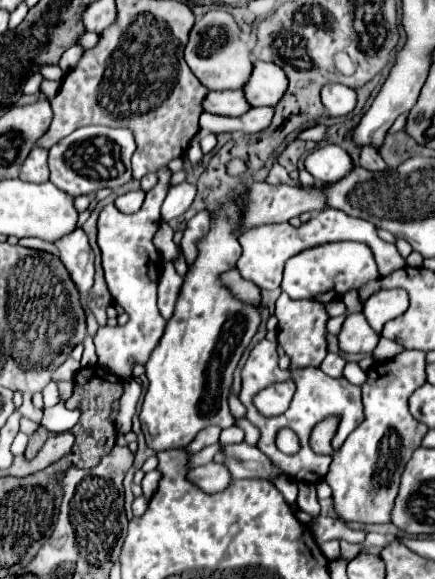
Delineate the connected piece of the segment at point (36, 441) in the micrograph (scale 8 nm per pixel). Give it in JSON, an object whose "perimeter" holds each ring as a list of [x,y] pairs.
{"perimeter":[[[40,428],[30,440],[28,440],[28,448],[26,448],[26,458],[34,458],[36,454],[38,454],[38,450],[44,446],[44,442],[48,440],[48,430],[44,430],[44,428]]]}

